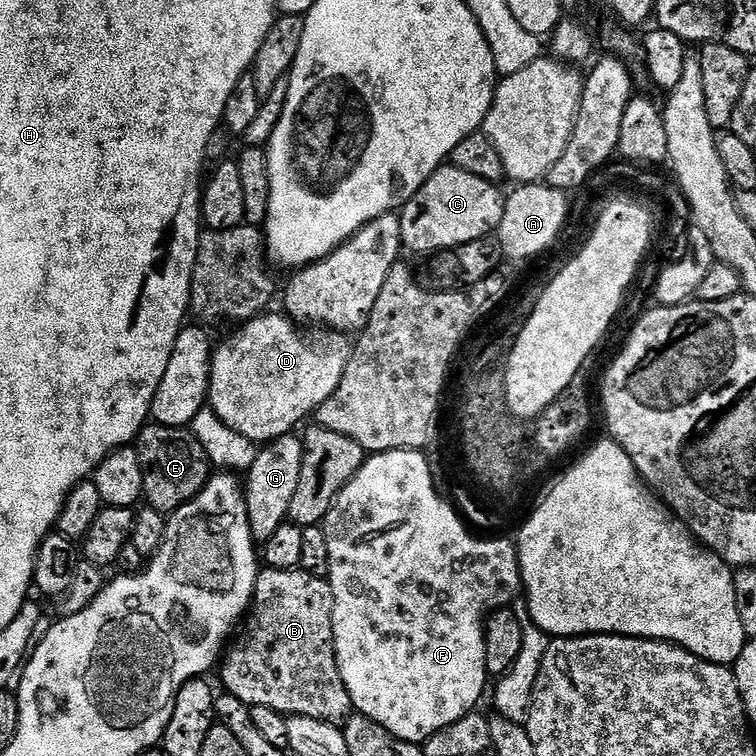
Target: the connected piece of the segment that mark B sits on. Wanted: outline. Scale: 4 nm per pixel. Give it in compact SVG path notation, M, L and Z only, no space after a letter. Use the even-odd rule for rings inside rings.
M265 567L256 580L252 607L243 621L242 631L235 637L236 645L234 640L223 657L219 669L224 679L223 691L249 706L270 706L275 712L282 712L287 717L305 716L327 724L343 725L354 714L354 709L338 670L333 610L332 587L324 576L315 576L313 572L305 572L301 567L290 570Z

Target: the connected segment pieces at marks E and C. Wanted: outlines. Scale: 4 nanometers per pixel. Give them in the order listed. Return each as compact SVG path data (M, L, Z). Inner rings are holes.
M149 422L140 430L138 451L144 475L144 500L163 514L177 512L202 492L213 475L208 454L193 431Z
M441 166L439 170L434 173L429 180L420 187L418 194L414 194L414 198L410 198L408 203L404 205L402 211L399 213L400 225L402 226L402 242L404 243L404 248L407 251L412 252L424 252L423 254L431 254L434 252L441 252L447 248L457 248L463 244L469 244L475 240L482 240L488 237L491 237L493 233L499 229L500 223L502 222L502 214L504 213L504 201L506 199L505 193L500 193L501 189L497 185L486 182L482 178L478 178L474 174L470 174L466 170L455 166Z

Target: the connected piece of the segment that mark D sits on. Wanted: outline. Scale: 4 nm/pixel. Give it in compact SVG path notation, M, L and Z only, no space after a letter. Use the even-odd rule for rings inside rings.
M279 311L271 312L253 316L243 326L237 327L240 329L229 338L228 344L221 348L219 345L213 351L212 373L208 383L207 403L218 418L260 446L278 439L279 436L295 433L296 427L307 416L309 419L322 406L322 402L326 402L326 398L334 394L334 390L338 390L354 347L353 341L347 335L332 334L323 348L322 345L307 340L302 333L296 332L298 324L291 316Z

